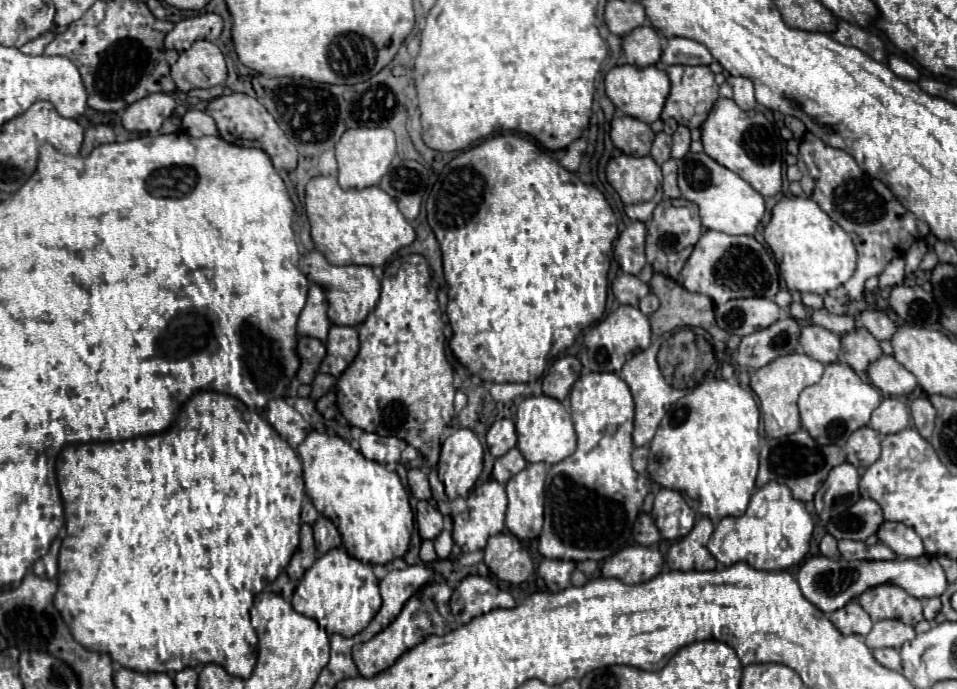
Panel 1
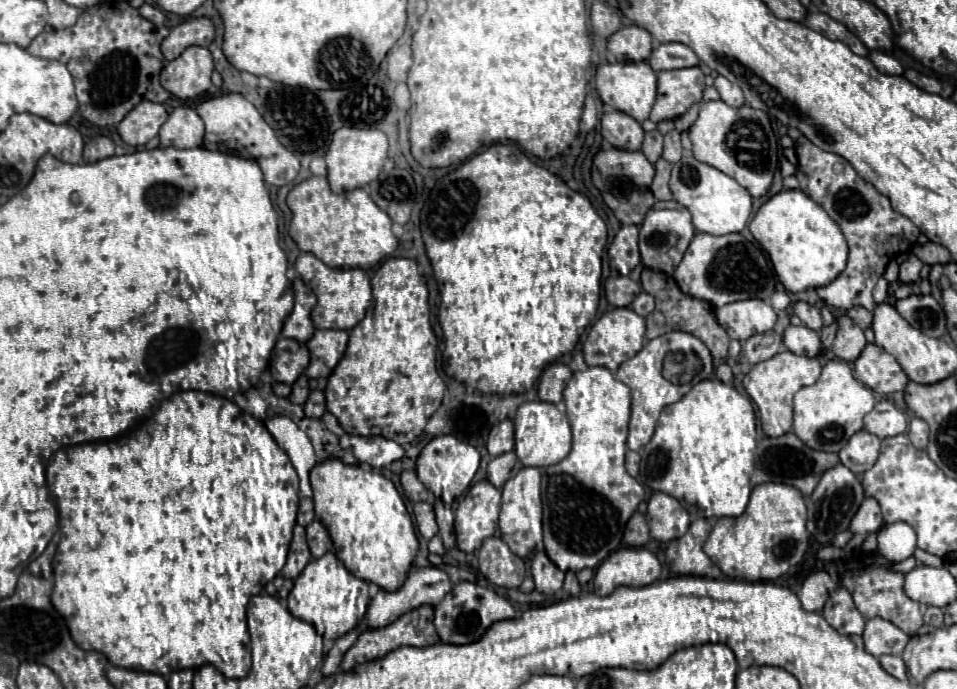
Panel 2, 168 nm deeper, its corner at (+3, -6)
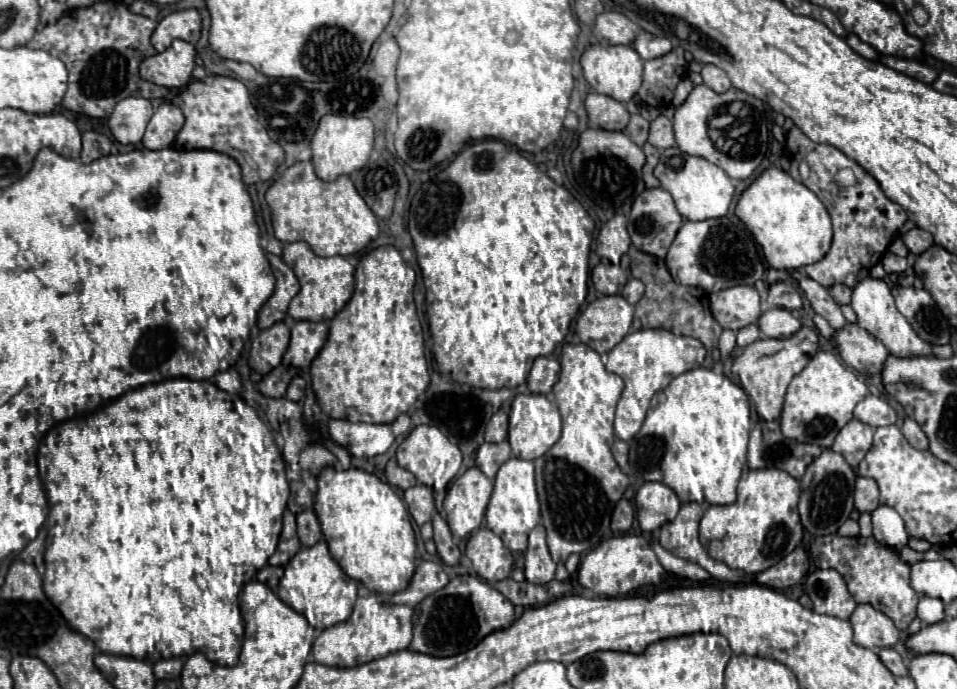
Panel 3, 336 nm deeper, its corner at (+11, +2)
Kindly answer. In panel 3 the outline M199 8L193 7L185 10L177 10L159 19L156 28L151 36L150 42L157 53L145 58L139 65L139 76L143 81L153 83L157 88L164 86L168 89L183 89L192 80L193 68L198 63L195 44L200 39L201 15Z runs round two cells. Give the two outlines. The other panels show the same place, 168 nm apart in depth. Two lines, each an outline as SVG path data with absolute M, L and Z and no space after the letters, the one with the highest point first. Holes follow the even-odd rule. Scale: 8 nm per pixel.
M193 7L177 10L159 19L151 36L150 42L157 53L164 52L173 43L173 40L183 40L195 46L200 39L201 15L199 8Z
M175 39L164 52L145 58L139 65L139 76L157 88L183 89L192 80L193 68L198 63L196 47Z

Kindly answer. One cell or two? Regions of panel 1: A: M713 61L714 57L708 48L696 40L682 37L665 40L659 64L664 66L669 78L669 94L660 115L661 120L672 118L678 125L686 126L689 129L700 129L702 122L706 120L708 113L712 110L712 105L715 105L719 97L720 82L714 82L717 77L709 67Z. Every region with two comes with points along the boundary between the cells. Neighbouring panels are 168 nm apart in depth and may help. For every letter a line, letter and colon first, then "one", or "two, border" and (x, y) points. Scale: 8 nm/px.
A: two, border (708, 66), (702, 64), (671, 64), (664, 67)

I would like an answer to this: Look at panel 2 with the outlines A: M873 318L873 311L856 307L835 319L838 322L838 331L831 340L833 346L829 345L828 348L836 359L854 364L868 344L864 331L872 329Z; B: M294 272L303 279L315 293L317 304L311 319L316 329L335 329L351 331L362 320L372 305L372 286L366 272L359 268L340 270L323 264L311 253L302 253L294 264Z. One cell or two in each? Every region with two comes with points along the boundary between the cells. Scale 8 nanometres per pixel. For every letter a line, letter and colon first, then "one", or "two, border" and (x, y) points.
A: two, border (846, 314), (855, 323), (864, 330)
B: one

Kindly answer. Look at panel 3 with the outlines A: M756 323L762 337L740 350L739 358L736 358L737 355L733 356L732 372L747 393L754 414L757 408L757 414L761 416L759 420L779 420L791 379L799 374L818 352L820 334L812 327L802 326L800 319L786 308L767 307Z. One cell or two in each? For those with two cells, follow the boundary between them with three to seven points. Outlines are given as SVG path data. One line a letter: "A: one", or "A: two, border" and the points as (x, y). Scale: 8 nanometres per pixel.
A: two, border (802, 326), (787, 337), (762, 337)

